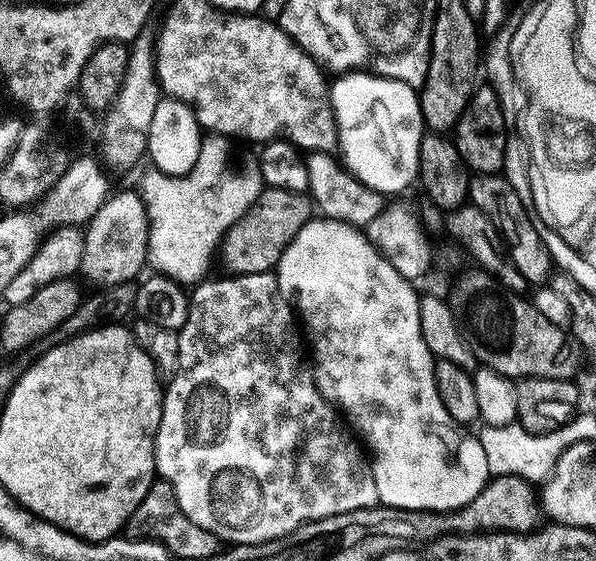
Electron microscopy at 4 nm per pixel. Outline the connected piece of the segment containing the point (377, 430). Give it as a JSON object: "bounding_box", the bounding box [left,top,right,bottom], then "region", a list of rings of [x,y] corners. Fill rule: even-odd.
{"bounding_box":[276,218,491,513],"region":[[[325,218],[312,219],[300,228],[300,234],[288,242],[276,275],[280,294],[284,294],[304,329],[320,394],[335,409],[346,411],[345,419],[368,445],[378,504],[447,513],[457,512],[472,502],[491,479],[488,458],[477,435],[457,424],[444,410],[444,402],[440,402],[434,377],[436,358],[428,350],[428,342],[424,342],[420,330],[420,292],[414,289],[417,287],[380,254],[363,229]]]}

